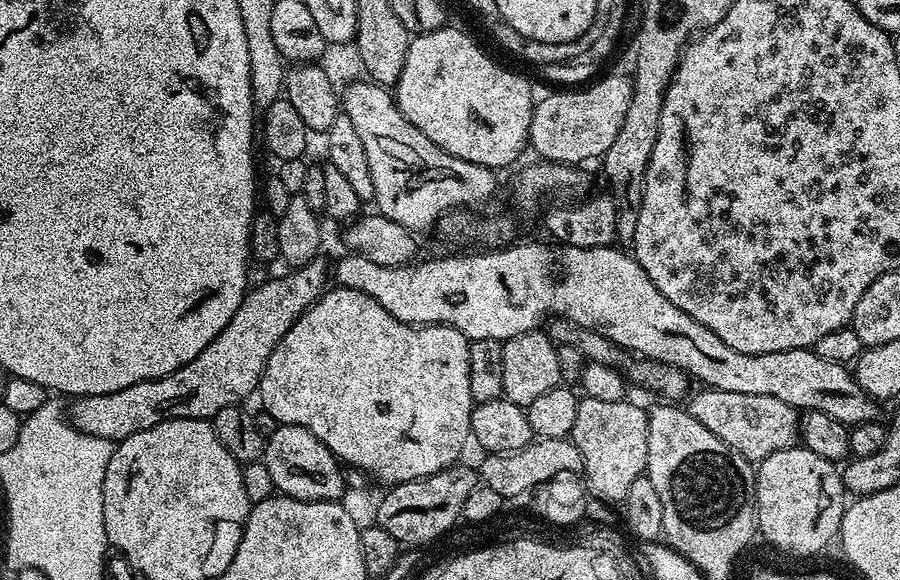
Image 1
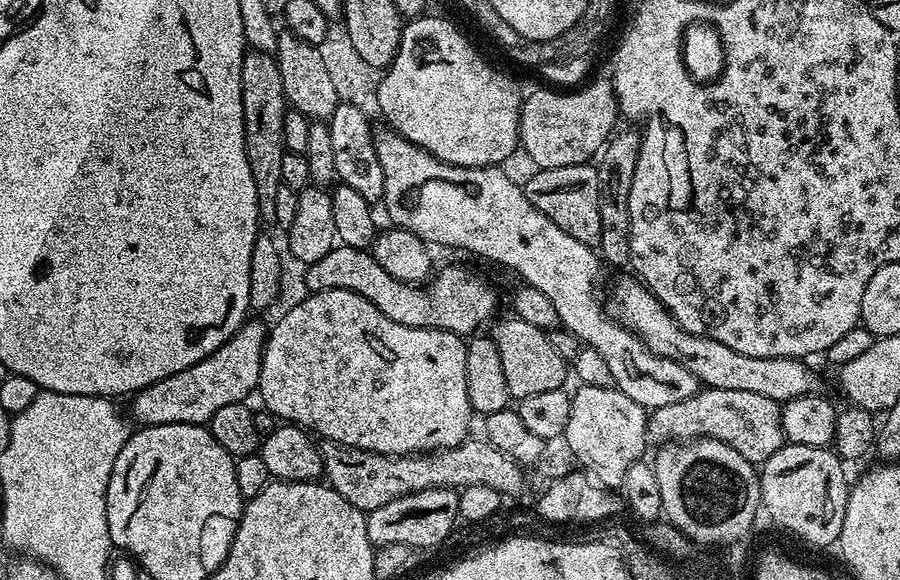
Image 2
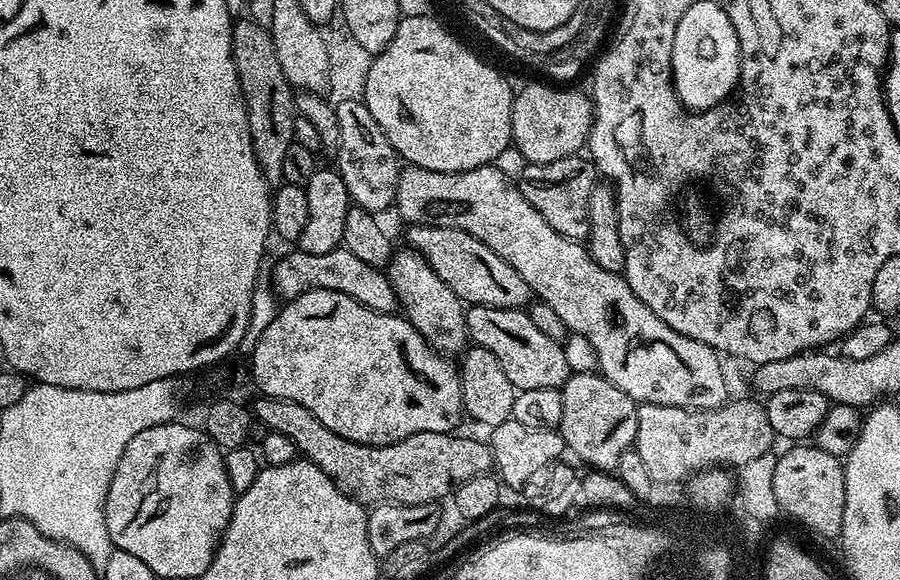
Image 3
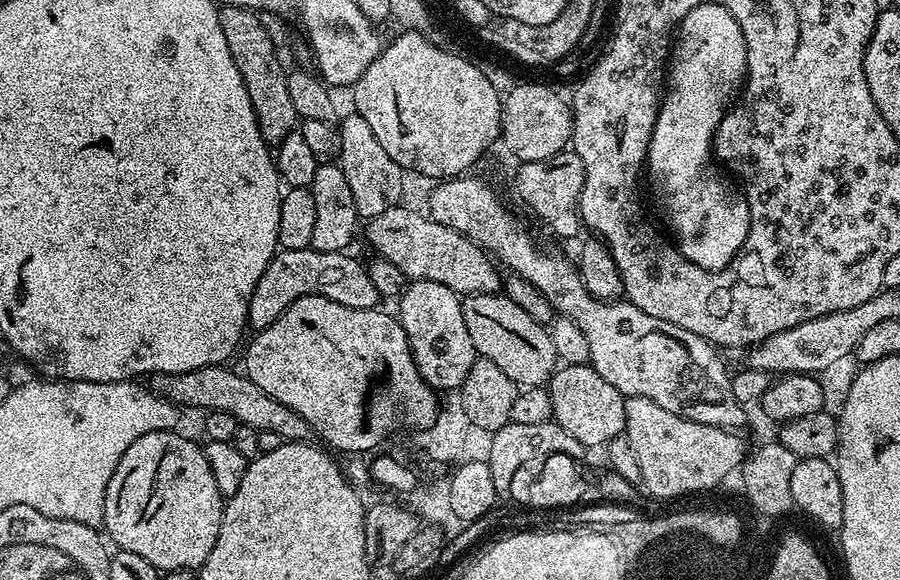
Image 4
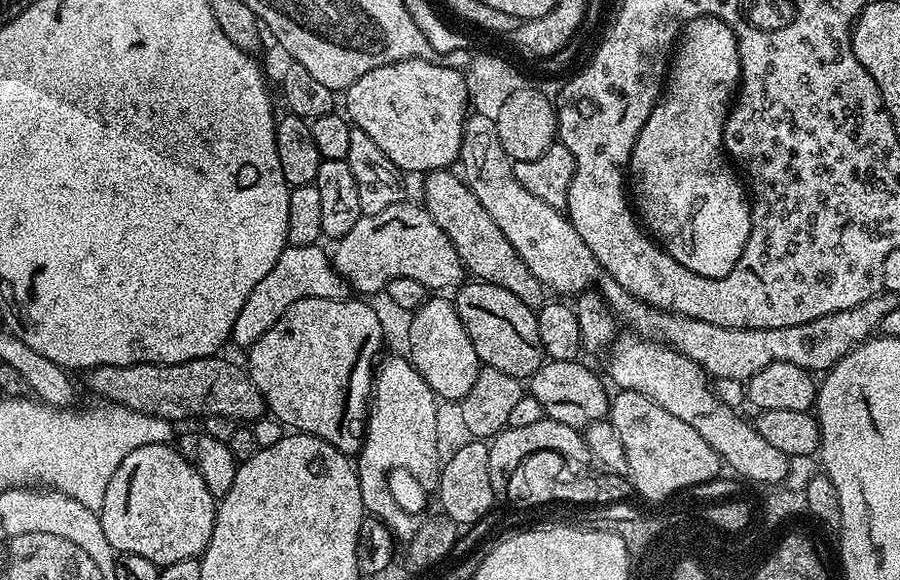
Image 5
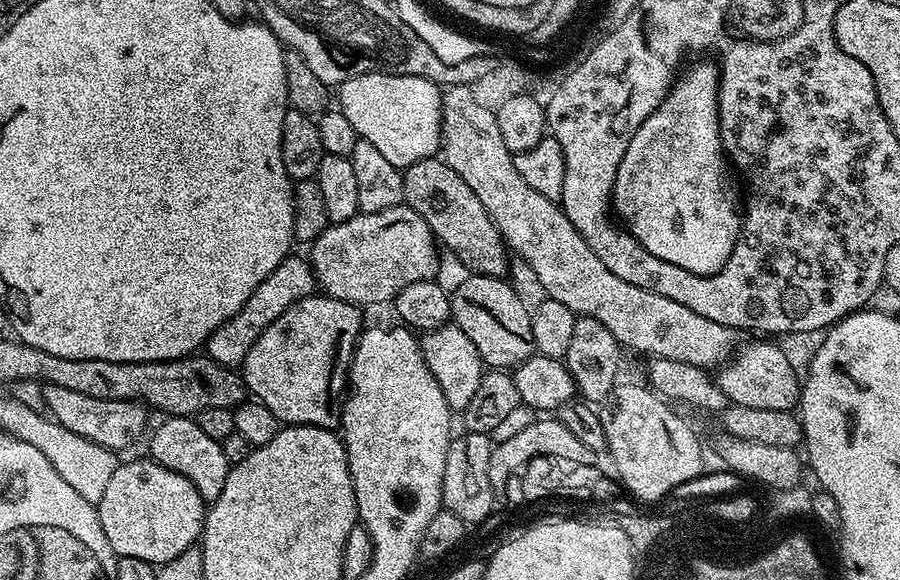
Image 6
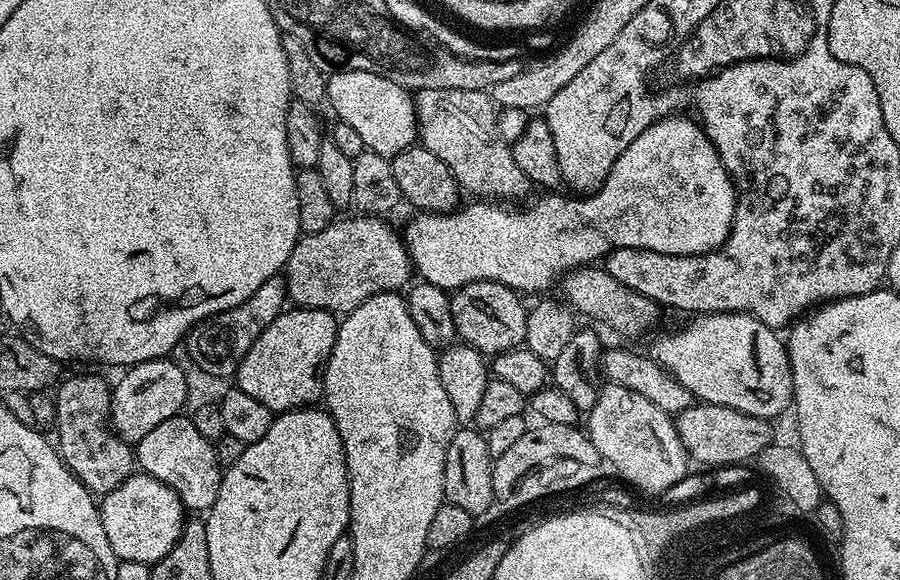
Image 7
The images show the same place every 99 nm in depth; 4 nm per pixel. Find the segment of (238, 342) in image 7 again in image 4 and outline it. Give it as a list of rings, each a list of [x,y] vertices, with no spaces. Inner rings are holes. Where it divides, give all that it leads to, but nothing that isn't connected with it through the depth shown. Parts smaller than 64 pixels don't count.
[[[313,248],[302,250],[280,250],[273,256],[262,278],[250,294],[247,327],[259,330],[270,326],[291,304],[303,296],[330,298],[330,302],[342,302],[342,306],[354,306],[358,310],[377,307],[382,298],[370,282],[370,274],[363,263],[359,264],[347,251],[319,252]]]

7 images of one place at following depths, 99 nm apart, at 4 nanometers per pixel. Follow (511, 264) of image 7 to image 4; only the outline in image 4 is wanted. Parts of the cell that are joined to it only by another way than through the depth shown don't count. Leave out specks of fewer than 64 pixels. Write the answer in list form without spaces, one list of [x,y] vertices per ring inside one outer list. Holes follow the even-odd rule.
[[[711,2],[694,6],[682,18],[675,33],[670,63],[666,68],[666,91],[658,105],[654,130],[648,143],[646,180],[652,183],[656,191],[660,212],[672,231],[671,239],[687,260],[708,274],[724,271],[724,267],[740,253],[740,247],[746,242],[746,234],[750,230],[750,210],[743,191],[731,179],[724,180],[725,173],[714,159],[716,127],[720,125],[734,97],[741,91],[746,79],[746,66],[746,42],[730,10]]]

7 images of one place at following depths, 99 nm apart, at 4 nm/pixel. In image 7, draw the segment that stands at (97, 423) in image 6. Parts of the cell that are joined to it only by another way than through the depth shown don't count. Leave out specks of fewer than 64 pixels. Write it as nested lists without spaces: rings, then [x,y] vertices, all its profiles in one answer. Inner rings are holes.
[[[170,358],[131,365],[120,382],[113,387],[112,427],[128,444],[135,446],[146,434],[166,418],[179,415],[188,396],[188,382],[183,370]]]

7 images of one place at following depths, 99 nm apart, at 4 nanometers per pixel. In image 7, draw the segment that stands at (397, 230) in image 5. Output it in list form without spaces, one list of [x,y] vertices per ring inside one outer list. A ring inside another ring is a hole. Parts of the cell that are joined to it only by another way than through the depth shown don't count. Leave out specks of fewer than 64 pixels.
[[[356,214],[353,217],[353,220],[337,219],[330,226],[326,226],[326,230],[309,236],[301,235],[296,241],[286,265],[288,299],[295,307],[347,314],[372,296],[403,289],[413,279],[412,260],[408,257],[403,235],[397,229],[395,232],[387,224],[389,221],[379,216]]]

